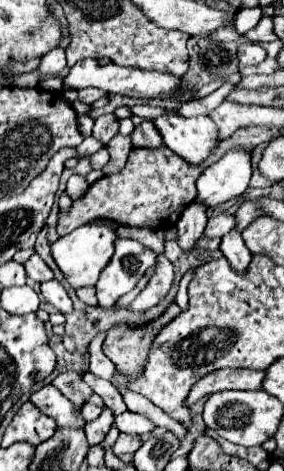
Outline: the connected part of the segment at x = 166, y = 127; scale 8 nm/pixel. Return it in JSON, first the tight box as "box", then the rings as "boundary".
{"box":[153,113,219,165],"boundary":[[[175,113],[153,119],[165,145],[191,165],[201,165],[219,145],[219,127],[209,117],[177,117]]]}

